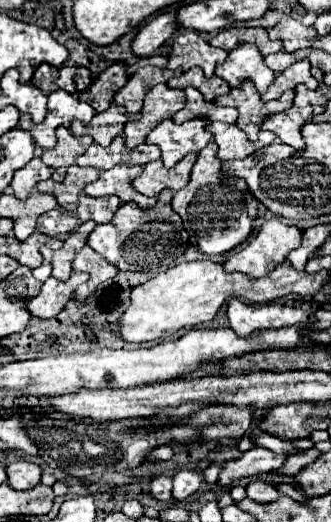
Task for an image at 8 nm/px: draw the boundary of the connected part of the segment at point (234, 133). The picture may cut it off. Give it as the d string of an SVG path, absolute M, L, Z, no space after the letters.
M212 121L208 125L208 131L214 135L214 141L218 145L218 157L222 161L230 159L244 159L252 155L256 149L268 145L274 135L264 135L258 141L250 141L236 125L228 125L222 121Z

